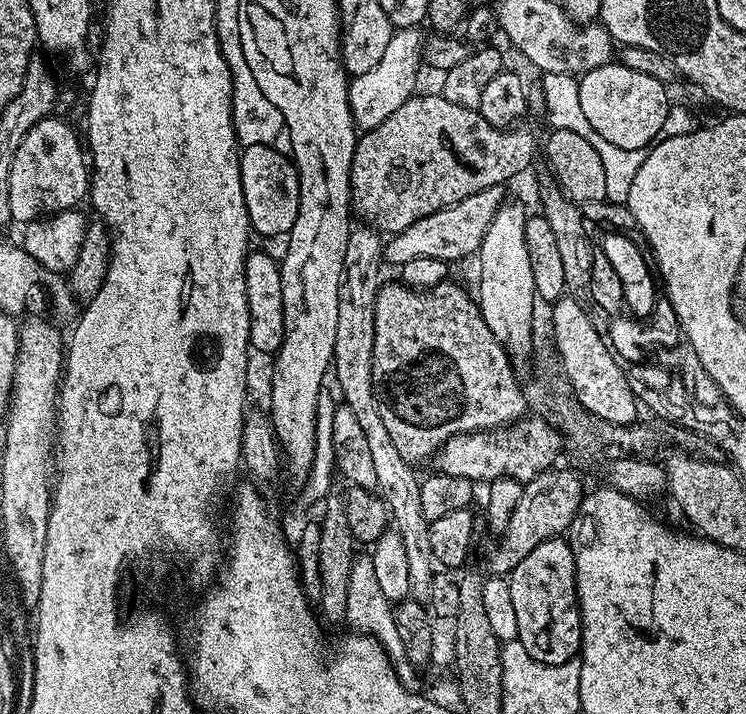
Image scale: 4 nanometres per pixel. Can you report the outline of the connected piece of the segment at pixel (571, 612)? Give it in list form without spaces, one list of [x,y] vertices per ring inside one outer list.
[[[567,539],[543,540],[514,566],[506,579],[518,617],[518,638],[522,646],[543,664],[561,664],[573,659],[582,647],[580,605],[576,602],[576,559]]]

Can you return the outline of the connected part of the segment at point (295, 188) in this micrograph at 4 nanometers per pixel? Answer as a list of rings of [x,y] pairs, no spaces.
[[[269,144],[243,147],[240,154],[240,177],[251,229],[264,236],[281,237],[287,235],[294,226],[301,188],[300,176],[292,158],[276,149]]]

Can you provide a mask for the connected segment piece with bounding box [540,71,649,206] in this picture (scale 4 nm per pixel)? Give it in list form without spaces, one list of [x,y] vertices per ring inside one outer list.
[[[550,71],[541,75],[540,89],[544,98],[544,109],[548,116],[549,127],[568,129],[586,138],[595,150],[598,151],[599,158],[602,159],[602,166],[605,167],[605,181],[607,201],[612,204],[625,205],[629,198],[631,183],[638,174],[639,167],[646,162],[649,157],[649,147],[639,147],[637,150],[625,150],[620,146],[614,146],[612,142],[607,142],[586,119],[583,113],[580,81],[569,72]]]

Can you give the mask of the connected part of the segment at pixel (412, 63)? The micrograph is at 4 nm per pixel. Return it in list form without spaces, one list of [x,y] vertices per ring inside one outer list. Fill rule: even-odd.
[[[417,27],[395,29],[377,66],[362,75],[351,77],[348,101],[352,107],[353,125],[361,131],[377,128],[415,93],[418,72],[420,68],[422,69],[424,41],[423,34],[419,32]]]

